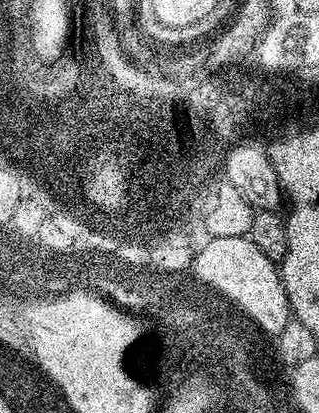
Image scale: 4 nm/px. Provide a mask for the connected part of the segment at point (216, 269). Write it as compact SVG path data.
M248 236L219 238L214 241L206 240L197 258L192 258L191 271L202 281L202 286L212 292L220 293L234 306L241 308L246 318L252 321L257 329L265 335L276 335L287 327L291 320L289 300L281 282L280 268Z

